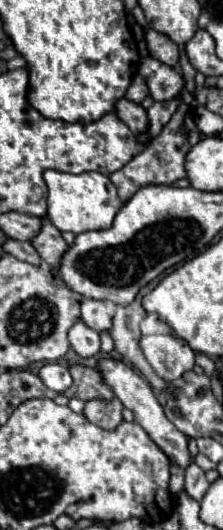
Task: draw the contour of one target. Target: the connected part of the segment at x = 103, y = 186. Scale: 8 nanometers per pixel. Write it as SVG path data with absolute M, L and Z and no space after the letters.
M45 171L43 179L47 183L47 219L59 231L93 231L93 229L109 229L117 211L121 209L121 201L115 185L103 173L61 173L61 171Z

